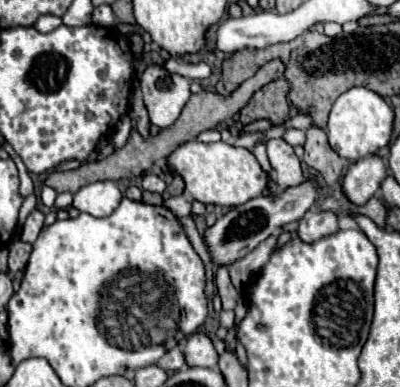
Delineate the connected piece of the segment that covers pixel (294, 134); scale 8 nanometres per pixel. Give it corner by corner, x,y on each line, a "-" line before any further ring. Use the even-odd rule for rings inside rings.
291,129
284,134
283,139
295,147
298,145
304,145
306,141
306,134
302,130

